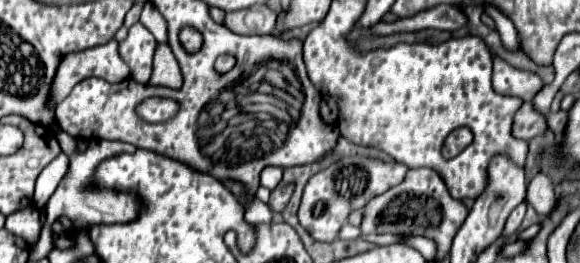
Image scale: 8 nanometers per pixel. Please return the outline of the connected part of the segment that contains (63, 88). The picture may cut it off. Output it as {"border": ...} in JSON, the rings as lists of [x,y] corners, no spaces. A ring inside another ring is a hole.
{"border":[[[122,26],[106,46],[98,46],[98,48],[90,48],[90,50],[66,56],[66,60],[62,60],[62,66],[58,68],[58,74],[54,78],[52,102],[54,104],[62,102],[70,94],[70,90],[84,78],[96,76],[106,82],[126,80],[128,66],[118,52],[118,46],[126,36],[128,36],[128,28]]]}

